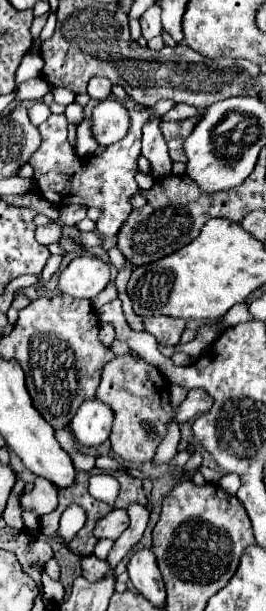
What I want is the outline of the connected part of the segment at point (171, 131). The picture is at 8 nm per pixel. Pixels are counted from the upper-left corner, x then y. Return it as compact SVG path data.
M199 113L197 117L189 117L189 119L183 119L183 121L173 121L173 123L167 123L163 121L161 123L161 133L167 141L167 147L169 147L169 157L173 161L183 161L185 163L185 151L183 151L183 143L185 143L185 137L189 137L189 133L195 129L195 125L199 123L203 113Z

